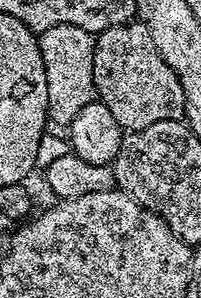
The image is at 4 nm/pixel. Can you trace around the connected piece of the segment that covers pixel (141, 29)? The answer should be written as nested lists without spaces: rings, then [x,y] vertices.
[[[143,23],[111,26],[96,37],[93,45],[93,77],[97,87],[96,99],[105,104],[107,110],[111,110],[115,122],[119,122],[126,133],[143,131],[145,127],[167,119],[180,120],[185,115],[183,86],[179,86],[179,78],[175,78],[175,70],[163,62],[163,54],[155,50],[155,42],[151,42],[151,34],[147,34],[147,26]]]

